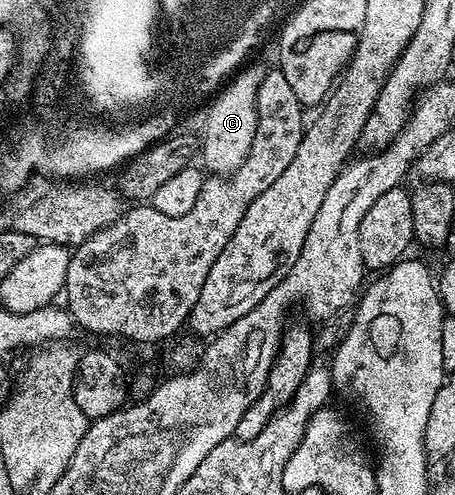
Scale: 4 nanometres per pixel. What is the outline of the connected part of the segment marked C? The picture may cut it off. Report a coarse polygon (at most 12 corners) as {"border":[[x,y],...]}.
{"border":[[245,73],[205,113],[199,157],[231,174],[255,139],[259,83]]}

